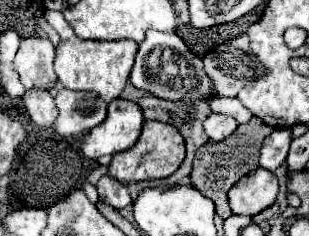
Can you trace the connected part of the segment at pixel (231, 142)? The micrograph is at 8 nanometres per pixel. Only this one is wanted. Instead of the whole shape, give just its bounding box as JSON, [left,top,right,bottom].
[191,117,273,219]

